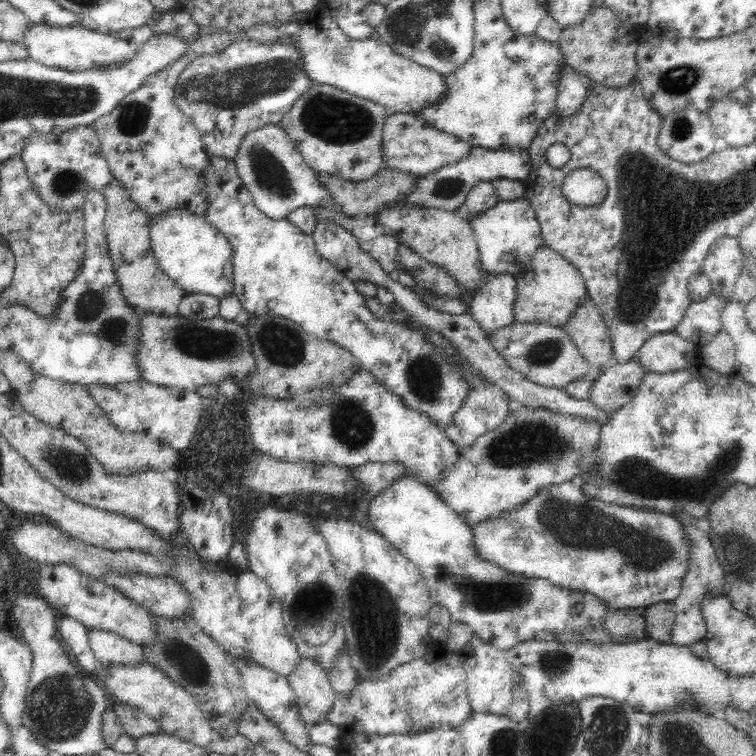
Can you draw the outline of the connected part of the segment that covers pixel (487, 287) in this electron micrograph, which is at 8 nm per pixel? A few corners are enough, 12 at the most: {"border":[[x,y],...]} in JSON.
{"border":[[488,273],[469,314],[490,338],[515,322],[516,279]]}

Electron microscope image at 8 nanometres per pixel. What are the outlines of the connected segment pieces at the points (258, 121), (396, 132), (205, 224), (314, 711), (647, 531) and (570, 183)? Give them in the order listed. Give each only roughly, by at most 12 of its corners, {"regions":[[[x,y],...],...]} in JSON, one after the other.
{"regions":[[[286,36],[186,65],[175,106],[208,154],[278,125],[313,84]],[[389,114],[385,168],[416,178],[472,146],[418,119]],[[202,213],[149,220],[151,253],[186,294],[233,294],[232,245]],[[301,657],[287,679],[305,725],[337,697],[326,669]],[[545,486],[472,525],[502,569],[615,612],[674,602],[676,517]],[[594,170],[568,174],[561,190],[572,205],[593,207],[607,184]]]}

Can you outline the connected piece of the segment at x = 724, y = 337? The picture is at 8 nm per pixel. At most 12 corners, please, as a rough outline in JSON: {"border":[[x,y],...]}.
{"border":[[721,328],[699,348],[702,364],[733,375],[735,344]]}

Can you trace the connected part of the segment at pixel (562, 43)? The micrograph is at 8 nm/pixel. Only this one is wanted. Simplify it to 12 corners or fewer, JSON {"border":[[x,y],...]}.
{"border":[[605,5],[562,29],[565,64],[595,84],[634,81],[637,44]]}

